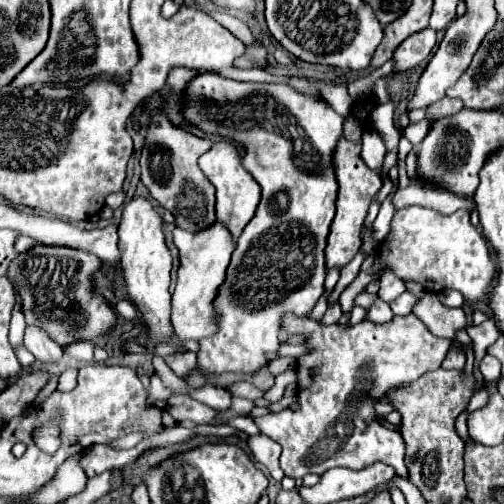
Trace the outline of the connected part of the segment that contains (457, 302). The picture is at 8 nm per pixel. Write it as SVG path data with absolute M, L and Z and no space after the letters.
M454 290L442 291L438 293L438 297L448 307L461 307L464 302L462 294Z

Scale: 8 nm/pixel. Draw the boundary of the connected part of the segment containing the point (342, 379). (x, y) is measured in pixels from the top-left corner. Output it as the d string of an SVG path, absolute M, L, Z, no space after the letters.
M414 315L394 317L390 323L370 323L362 321L354 327L348 325L328 325L322 327L320 321L310 321L308 317L284 317L284 329L288 335L306 333L306 345L312 347L310 355L298 357L298 411L296 413L268 413L260 419L254 419L264 435L272 437L282 445L280 467L286 477L300 481L308 473L322 475L332 467L348 467L348 469L364 469L374 461L384 461L396 469L398 475L408 477L404 465L404 441L396 431L382 427L376 421L374 403L386 397L386 391L418 379L422 373L438 369L454 343L452 339L436 337L430 329Z

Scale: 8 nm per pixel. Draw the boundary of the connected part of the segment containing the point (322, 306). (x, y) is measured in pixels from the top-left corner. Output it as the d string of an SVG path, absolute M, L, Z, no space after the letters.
M326 293L320 297L320 299L317 301L316 305L312 309L312 311L309 314L309 317L314 320L321 320L324 316L327 308L328 308L328 298L331 295L331 293Z

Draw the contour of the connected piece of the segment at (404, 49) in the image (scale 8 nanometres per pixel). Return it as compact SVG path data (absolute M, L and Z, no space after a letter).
M428 27L424 31L418 31L404 39L404 43L394 51L394 69L392 73L404 73L414 67L418 67L434 49L436 45L436 33Z

